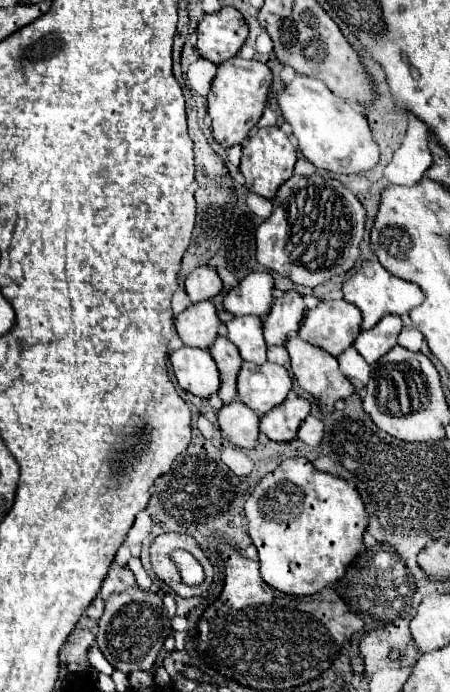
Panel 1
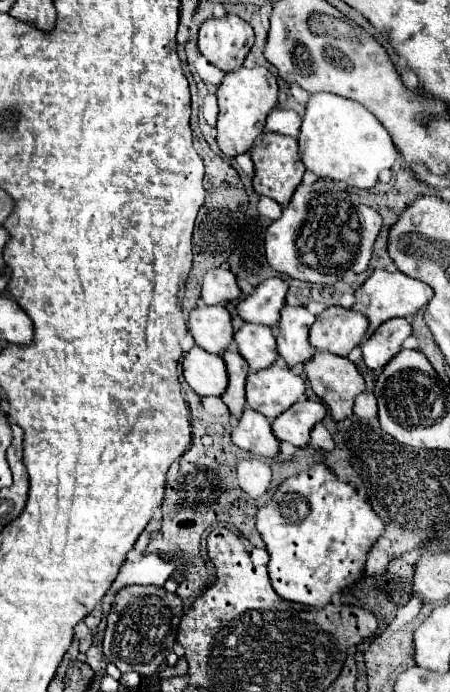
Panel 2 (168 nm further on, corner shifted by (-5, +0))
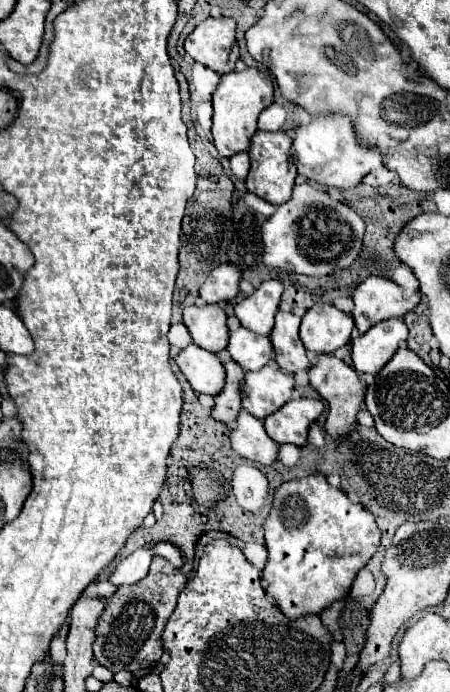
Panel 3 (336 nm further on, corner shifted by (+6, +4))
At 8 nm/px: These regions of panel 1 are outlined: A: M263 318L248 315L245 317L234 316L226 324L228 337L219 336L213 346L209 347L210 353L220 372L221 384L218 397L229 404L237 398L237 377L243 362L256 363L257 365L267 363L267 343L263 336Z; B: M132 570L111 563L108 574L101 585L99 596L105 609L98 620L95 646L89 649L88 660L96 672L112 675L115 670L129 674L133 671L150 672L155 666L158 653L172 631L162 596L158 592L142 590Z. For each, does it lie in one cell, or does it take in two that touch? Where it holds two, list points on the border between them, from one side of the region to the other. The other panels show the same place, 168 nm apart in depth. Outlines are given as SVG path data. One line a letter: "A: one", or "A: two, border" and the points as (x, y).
A: two, border (226, 338), (236, 347), (243, 361)
B: two, border (95, 646), (104, 657), (115, 669)

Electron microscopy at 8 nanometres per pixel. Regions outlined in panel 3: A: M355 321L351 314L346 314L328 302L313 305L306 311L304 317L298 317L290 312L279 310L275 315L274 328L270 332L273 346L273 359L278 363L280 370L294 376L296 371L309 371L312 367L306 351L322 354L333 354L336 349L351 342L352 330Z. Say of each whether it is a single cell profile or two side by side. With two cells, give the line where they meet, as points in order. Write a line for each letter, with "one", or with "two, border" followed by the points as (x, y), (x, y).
A: two, border (301, 317), (298, 336), (303, 346), (307, 349)

